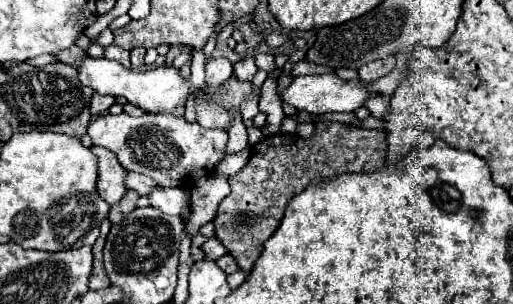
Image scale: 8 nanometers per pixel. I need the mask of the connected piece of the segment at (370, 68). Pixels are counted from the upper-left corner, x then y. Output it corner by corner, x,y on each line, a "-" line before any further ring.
390,55
390,57
384,57
384,59
378,59
378,61
372,61
372,63
366,63
358,69
358,75
362,81
370,83
370,81
376,81
384,75
388,75
396,65
396,57

